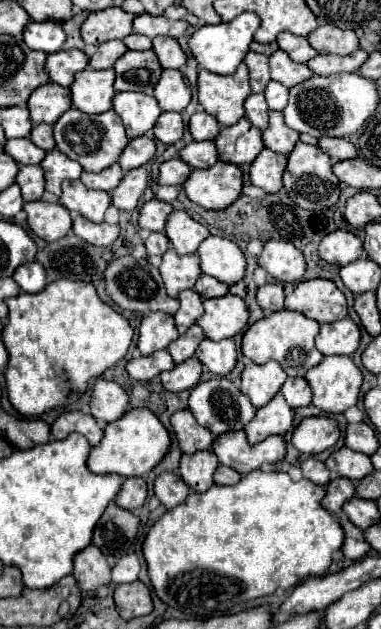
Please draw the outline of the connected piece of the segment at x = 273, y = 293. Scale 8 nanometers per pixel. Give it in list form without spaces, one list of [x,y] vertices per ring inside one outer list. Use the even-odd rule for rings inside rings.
[[[267,282],[257,292],[257,302],[265,310],[265,314],[273,314],[277,310],[283,310],[283,286],[279,282]]]

